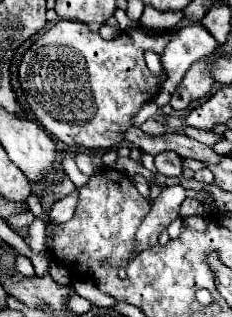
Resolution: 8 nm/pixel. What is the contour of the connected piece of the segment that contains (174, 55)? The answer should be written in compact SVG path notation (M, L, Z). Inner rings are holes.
M200 23L174 29L160 57L162 67L166 71L166 83L162 85L154 101L158 105L169 103L182 77L186 75L186 69L190 69L192 63L212 55L214 51L216 51L216 41L214 37L210 37L210 33L206 33L206 29Z

